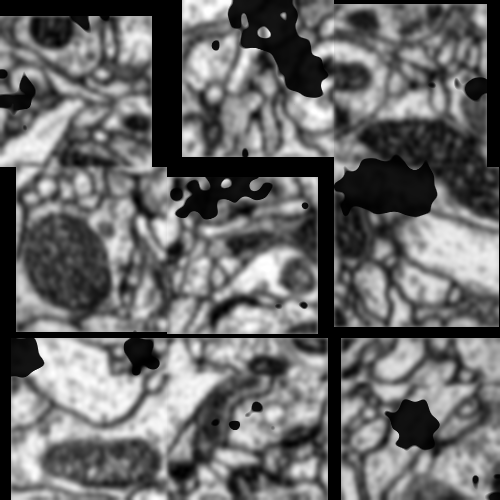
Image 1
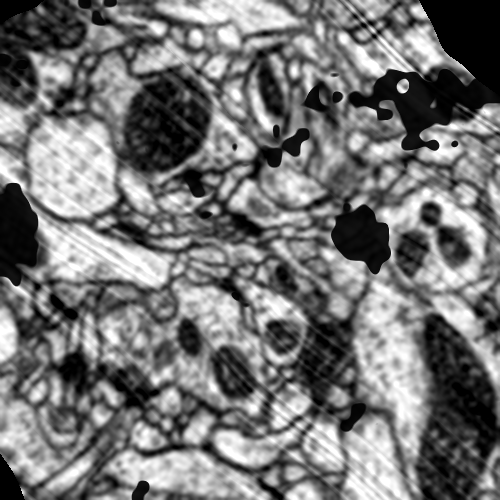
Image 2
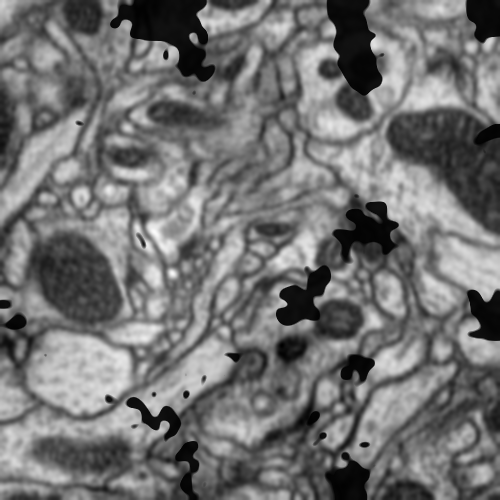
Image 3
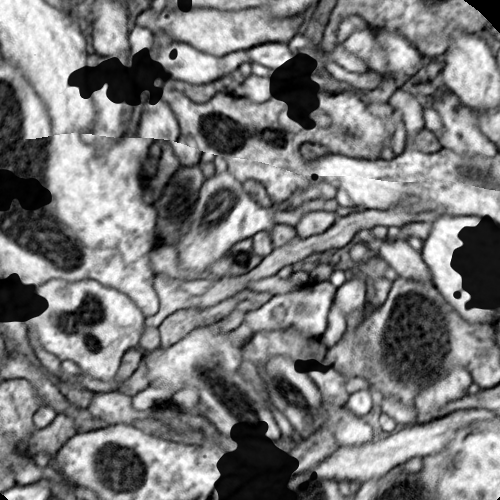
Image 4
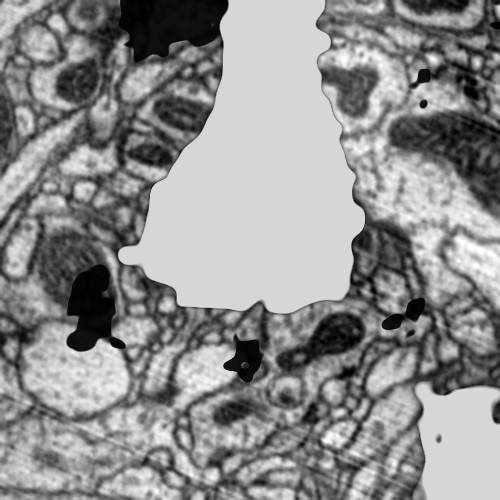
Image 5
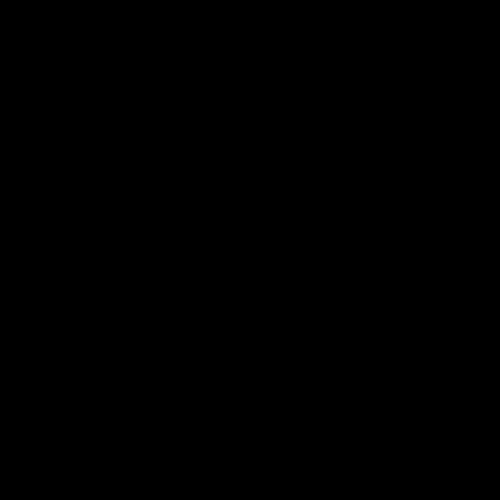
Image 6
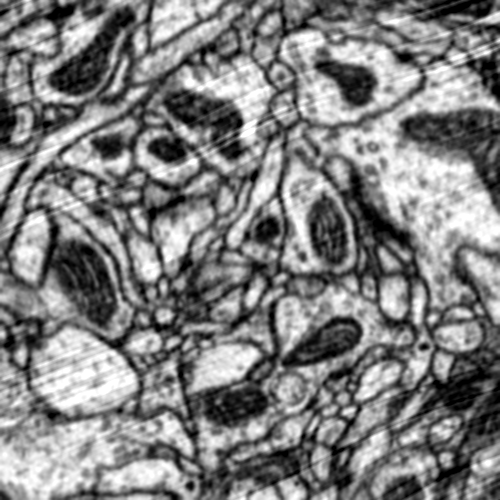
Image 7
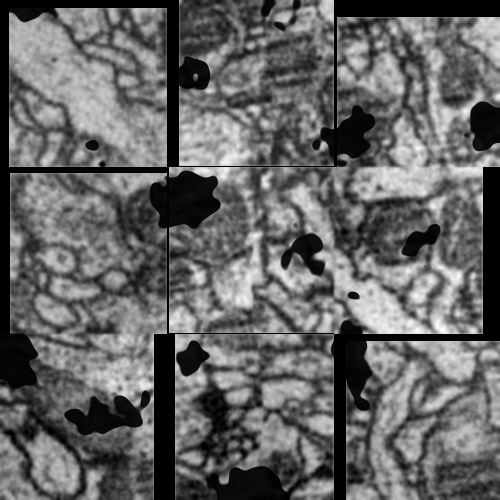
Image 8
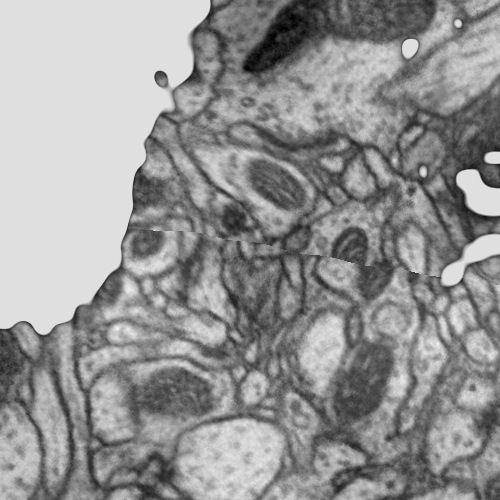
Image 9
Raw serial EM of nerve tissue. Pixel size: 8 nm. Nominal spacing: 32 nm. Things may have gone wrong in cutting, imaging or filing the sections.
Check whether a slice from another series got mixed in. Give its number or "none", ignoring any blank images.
8

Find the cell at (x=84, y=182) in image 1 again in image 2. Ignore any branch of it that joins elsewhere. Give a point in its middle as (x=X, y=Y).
(x=216, y=68)

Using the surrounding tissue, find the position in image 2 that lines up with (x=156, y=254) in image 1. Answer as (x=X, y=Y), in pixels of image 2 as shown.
(x=221, y=194)

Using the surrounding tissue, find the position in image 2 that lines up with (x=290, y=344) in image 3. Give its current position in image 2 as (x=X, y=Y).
(x=192, y=334)

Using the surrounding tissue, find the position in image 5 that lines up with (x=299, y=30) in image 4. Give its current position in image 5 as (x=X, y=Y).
(x=336, y=473)

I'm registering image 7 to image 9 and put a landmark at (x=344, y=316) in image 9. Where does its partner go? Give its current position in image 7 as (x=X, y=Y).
(x=265, y=356)

